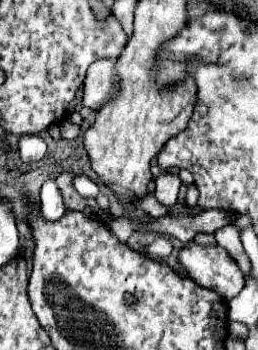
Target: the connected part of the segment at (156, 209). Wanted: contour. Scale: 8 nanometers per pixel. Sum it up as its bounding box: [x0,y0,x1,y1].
[137,193,167,217]

